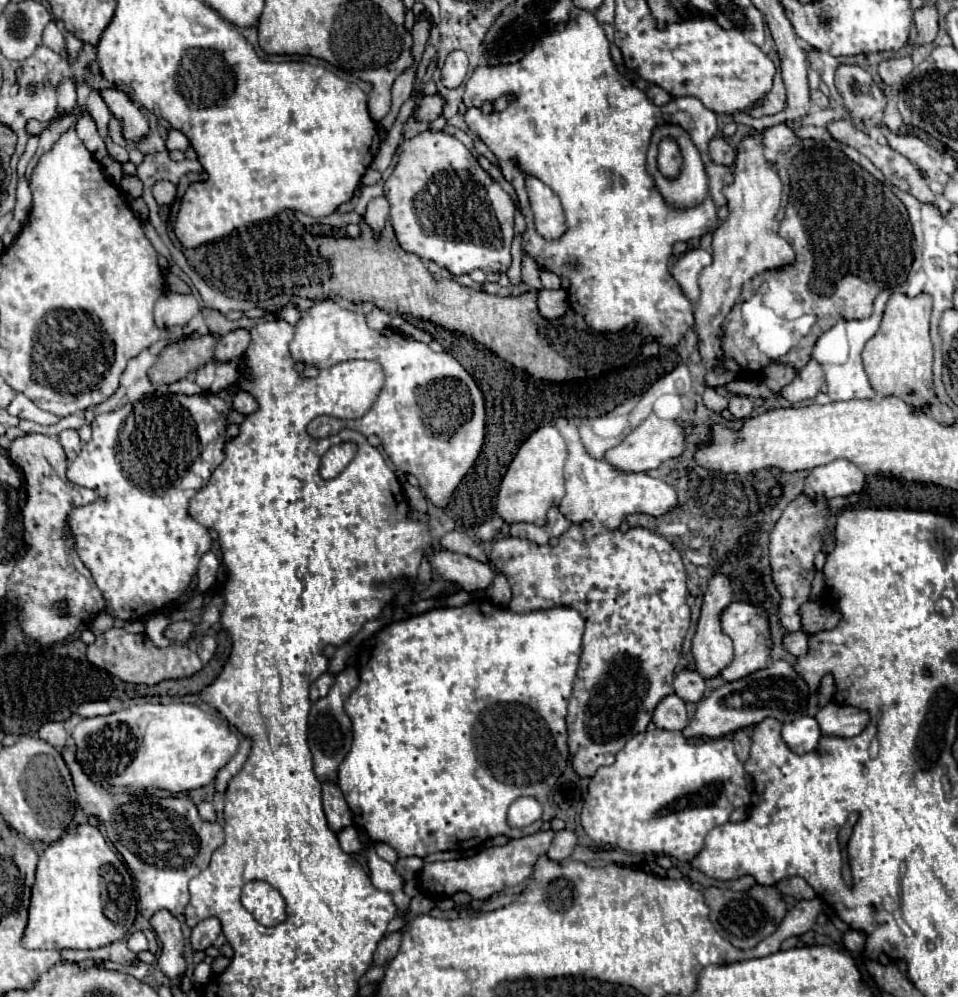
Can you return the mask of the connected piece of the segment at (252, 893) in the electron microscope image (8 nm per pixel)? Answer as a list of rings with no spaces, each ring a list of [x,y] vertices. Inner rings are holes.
[[[265,881],[247,883],[242,889],[241,903],[265,927],[275,927],[287,921],[285,899]]]

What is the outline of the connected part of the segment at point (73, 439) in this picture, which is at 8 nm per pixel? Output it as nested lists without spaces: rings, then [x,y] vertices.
[[[65,429],[65,431],[61,431],[59,441],[61,441],[61,445],[63,445],[65,453],[67,453],[67,459],[73,461],[73,459],[79,455],[79,451],[81,451],[81,441],[79,441],[77,431],[75,431],[75,429]]]

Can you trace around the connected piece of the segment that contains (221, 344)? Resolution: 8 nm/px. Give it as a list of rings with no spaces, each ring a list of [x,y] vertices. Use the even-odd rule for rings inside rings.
[[[235,329],[221,337],[215,347],[215,357],[221,361],[237,361],[251,343],[251,333],[247,329]]]

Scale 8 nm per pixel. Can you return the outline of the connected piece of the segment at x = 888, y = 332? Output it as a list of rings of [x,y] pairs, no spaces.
[[[891,293],[881,327],[863,349],[865,373],[877,393],[895,395],[899,399],[905,399],[907,403],[913,403],[915,407],[927,407],[929,403],[933,403],[933,345],[929,339],[929,315],[931,297],[927,293],[921,293],[917,297]]]

